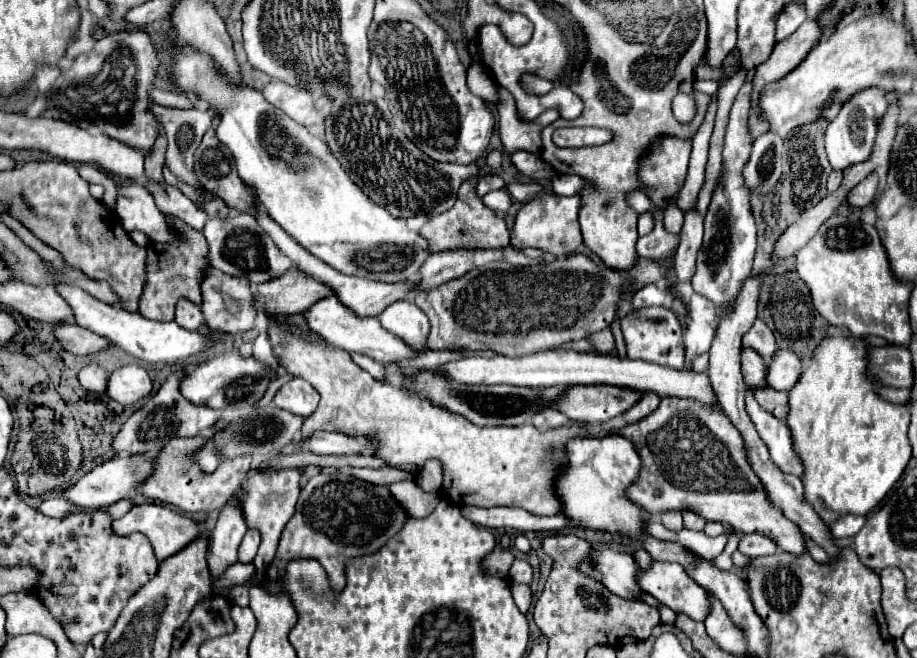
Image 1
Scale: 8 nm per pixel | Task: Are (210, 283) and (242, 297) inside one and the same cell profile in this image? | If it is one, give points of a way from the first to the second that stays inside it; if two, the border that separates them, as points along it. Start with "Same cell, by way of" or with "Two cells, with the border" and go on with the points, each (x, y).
Same cell, by way of (228, 283)

